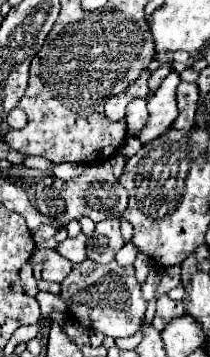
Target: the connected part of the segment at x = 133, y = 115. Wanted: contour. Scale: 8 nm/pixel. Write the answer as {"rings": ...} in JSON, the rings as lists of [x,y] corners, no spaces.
{"rings":[[[134,99],[126,107],[126,123],[128,123],[128,135],[138,135],[140,129],[146,125],[150,113],[146,109],[146,99]]]}

